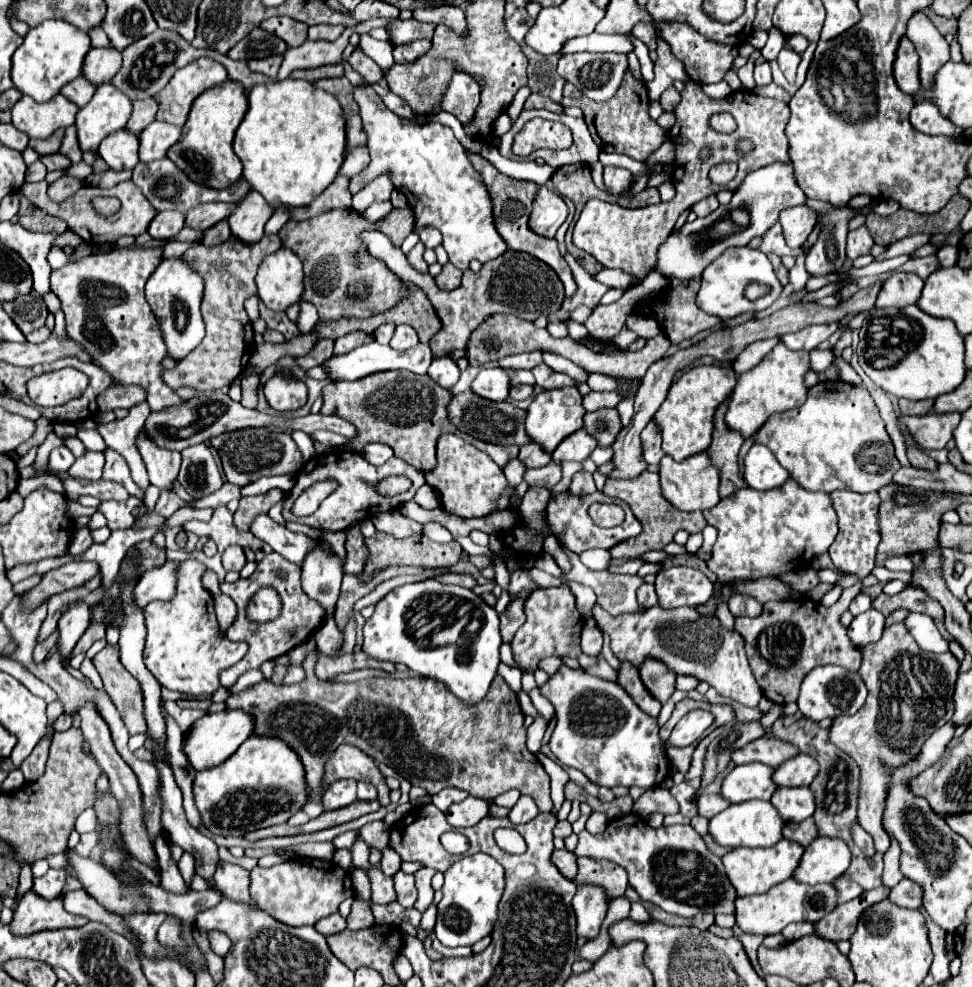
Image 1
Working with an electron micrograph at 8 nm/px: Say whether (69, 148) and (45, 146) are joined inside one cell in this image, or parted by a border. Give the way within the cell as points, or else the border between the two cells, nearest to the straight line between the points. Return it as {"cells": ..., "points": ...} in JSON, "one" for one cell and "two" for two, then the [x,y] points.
{"cells":"two","points":[[59,152],[65,134],[65,129]]}

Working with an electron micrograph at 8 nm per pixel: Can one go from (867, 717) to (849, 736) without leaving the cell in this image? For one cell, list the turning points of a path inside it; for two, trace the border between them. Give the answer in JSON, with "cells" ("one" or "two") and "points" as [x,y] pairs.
{"cells":"one","points":[[855,724]]}

